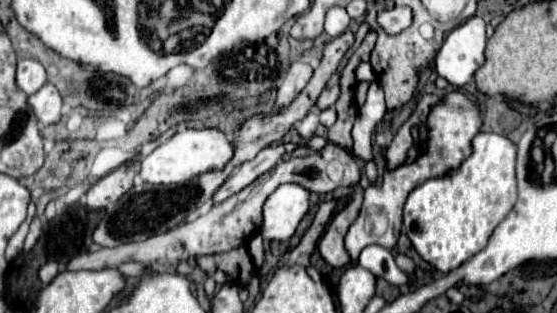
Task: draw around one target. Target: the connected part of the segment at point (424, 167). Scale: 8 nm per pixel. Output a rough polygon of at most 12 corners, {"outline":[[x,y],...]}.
{"outline":[[461,92],[431,110],[413,162],[369,184],[345,234],[361,250],[397,246],[403,204],[471,154],[481,112]]}

